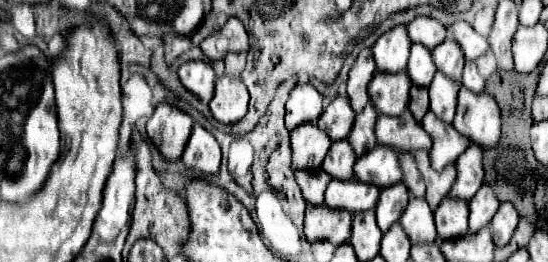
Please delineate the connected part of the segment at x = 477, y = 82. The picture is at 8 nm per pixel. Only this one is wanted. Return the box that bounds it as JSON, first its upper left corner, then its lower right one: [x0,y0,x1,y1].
[462,60,486,92]

